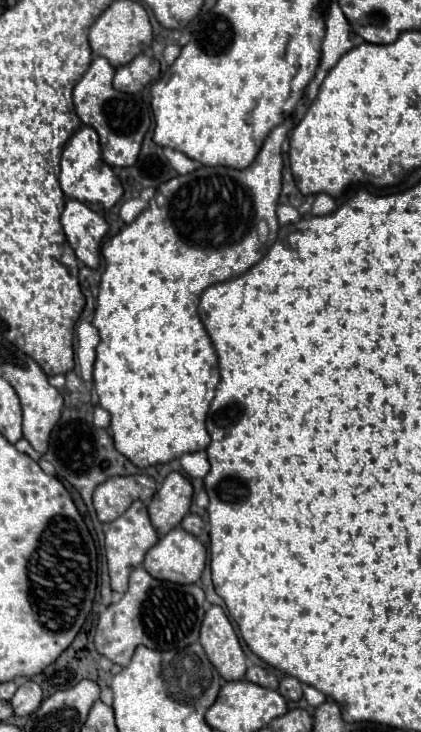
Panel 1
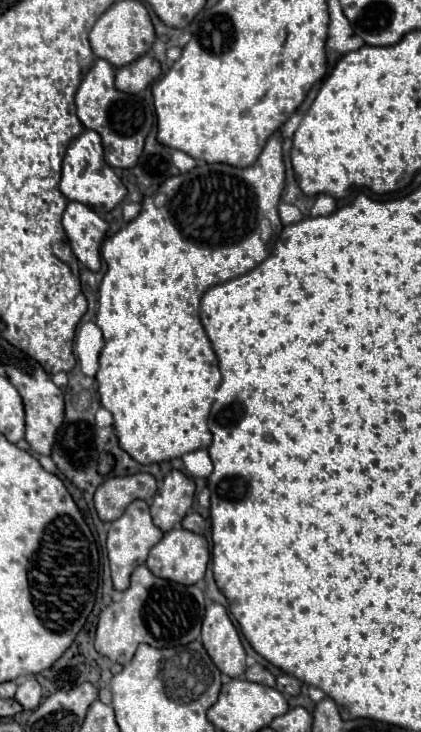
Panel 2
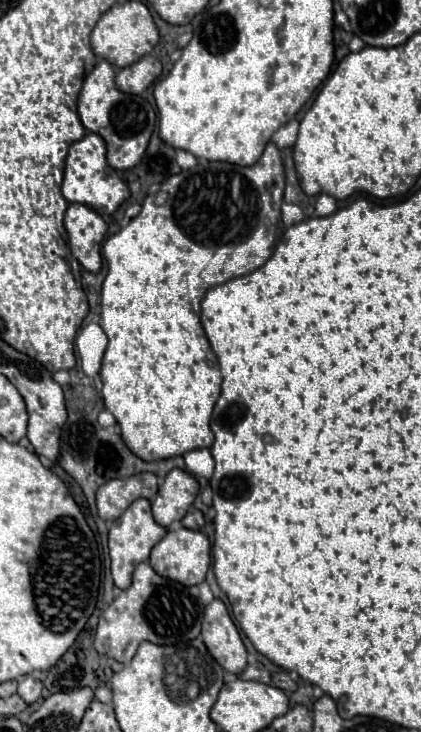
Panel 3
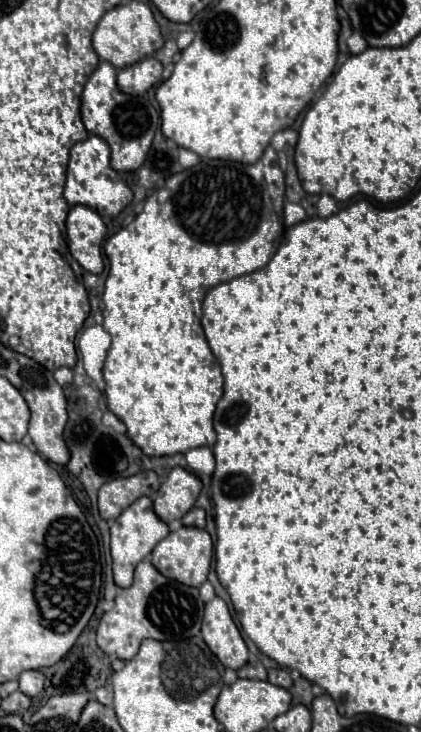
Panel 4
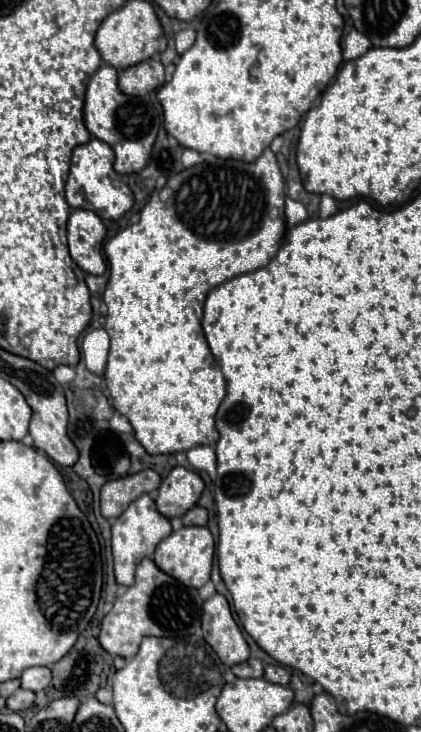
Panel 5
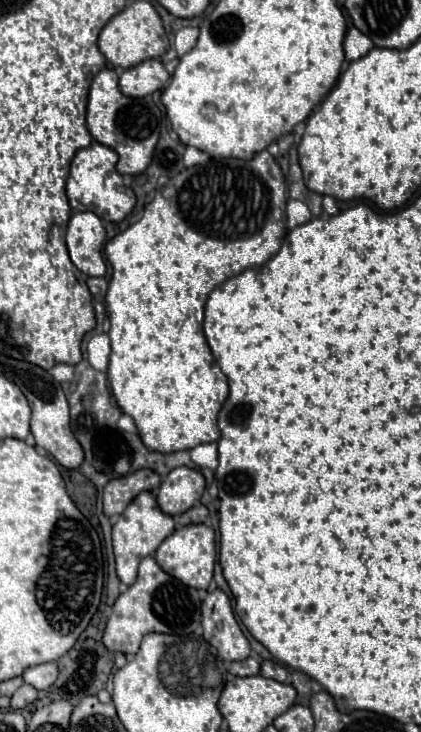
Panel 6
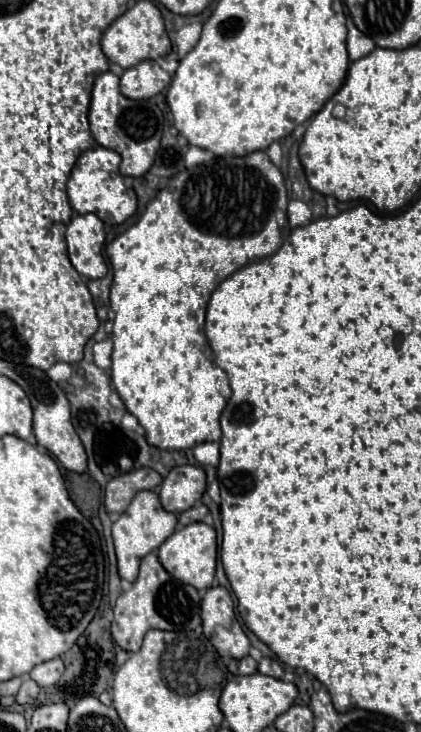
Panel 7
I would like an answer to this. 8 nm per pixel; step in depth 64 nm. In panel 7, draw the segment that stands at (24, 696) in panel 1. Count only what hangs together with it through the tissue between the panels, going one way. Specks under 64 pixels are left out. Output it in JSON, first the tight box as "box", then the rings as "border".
{"box":[30,658,64,688],"border":[[[54,658],[54,660],[48,660],[48,662],[42,662],[38,666],[34,666],[30,670],[30,678],[40,686],[40,688],[46,688],[46,686],[52,686],[60,680],[64,672],[64,662],[60,658]]]}

